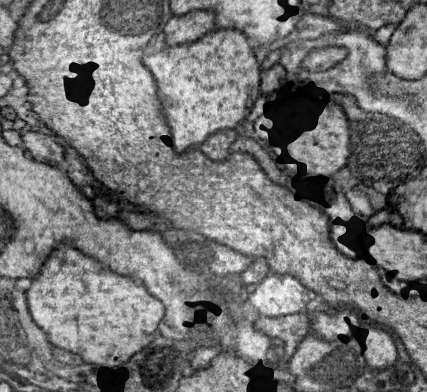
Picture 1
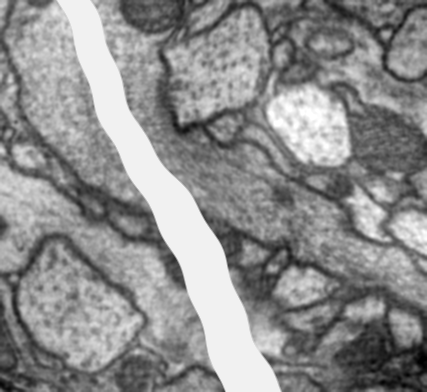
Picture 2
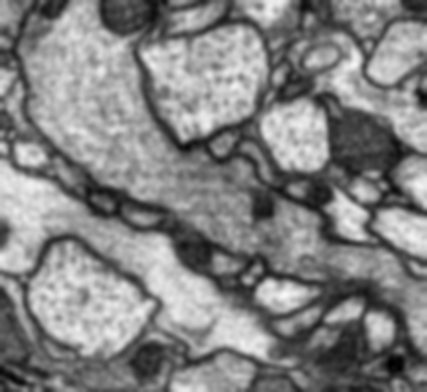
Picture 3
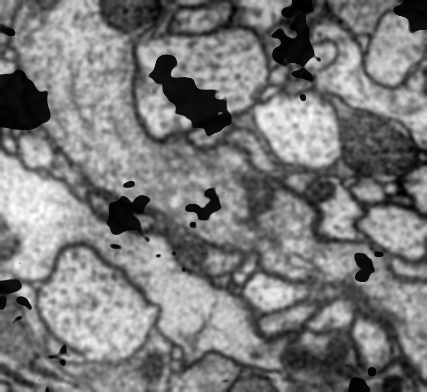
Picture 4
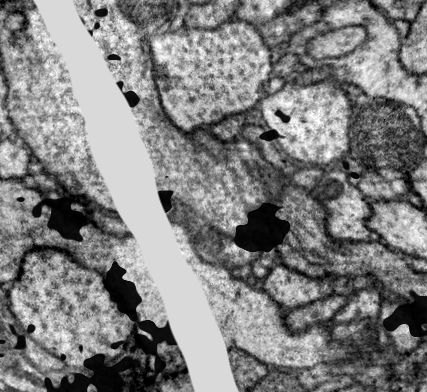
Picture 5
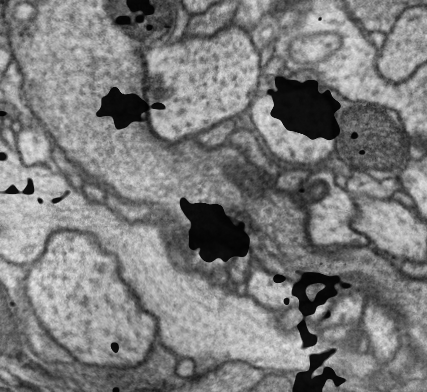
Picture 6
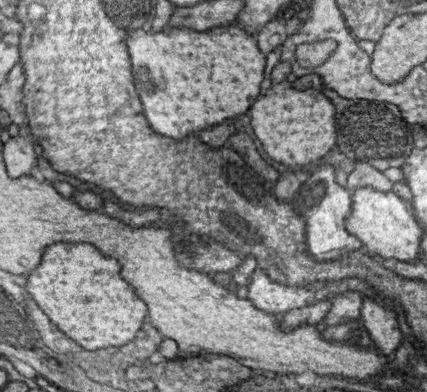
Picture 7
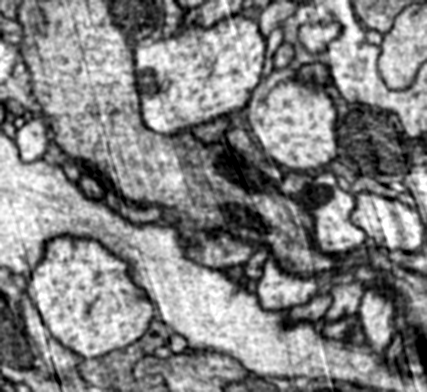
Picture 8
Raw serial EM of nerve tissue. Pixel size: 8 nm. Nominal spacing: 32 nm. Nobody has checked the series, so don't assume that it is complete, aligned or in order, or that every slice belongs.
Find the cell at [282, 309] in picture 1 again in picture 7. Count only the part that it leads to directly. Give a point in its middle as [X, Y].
[271, 297]

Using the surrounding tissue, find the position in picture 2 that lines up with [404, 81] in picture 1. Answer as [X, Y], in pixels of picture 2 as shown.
[402, 80]

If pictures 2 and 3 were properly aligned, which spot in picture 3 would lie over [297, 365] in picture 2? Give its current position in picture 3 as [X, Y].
[281, 369]

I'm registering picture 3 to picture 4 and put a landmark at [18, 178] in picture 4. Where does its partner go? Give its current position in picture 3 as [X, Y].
[7, 176]

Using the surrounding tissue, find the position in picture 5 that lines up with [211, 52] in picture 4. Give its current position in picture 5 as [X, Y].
[216, 48]

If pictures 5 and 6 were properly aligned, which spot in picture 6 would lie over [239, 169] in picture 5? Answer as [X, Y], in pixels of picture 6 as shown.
[220, 175]

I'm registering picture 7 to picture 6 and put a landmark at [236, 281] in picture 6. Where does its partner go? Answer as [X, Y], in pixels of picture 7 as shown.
[237, 286]

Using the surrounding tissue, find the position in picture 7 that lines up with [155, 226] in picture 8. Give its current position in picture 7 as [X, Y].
[153, 226]

